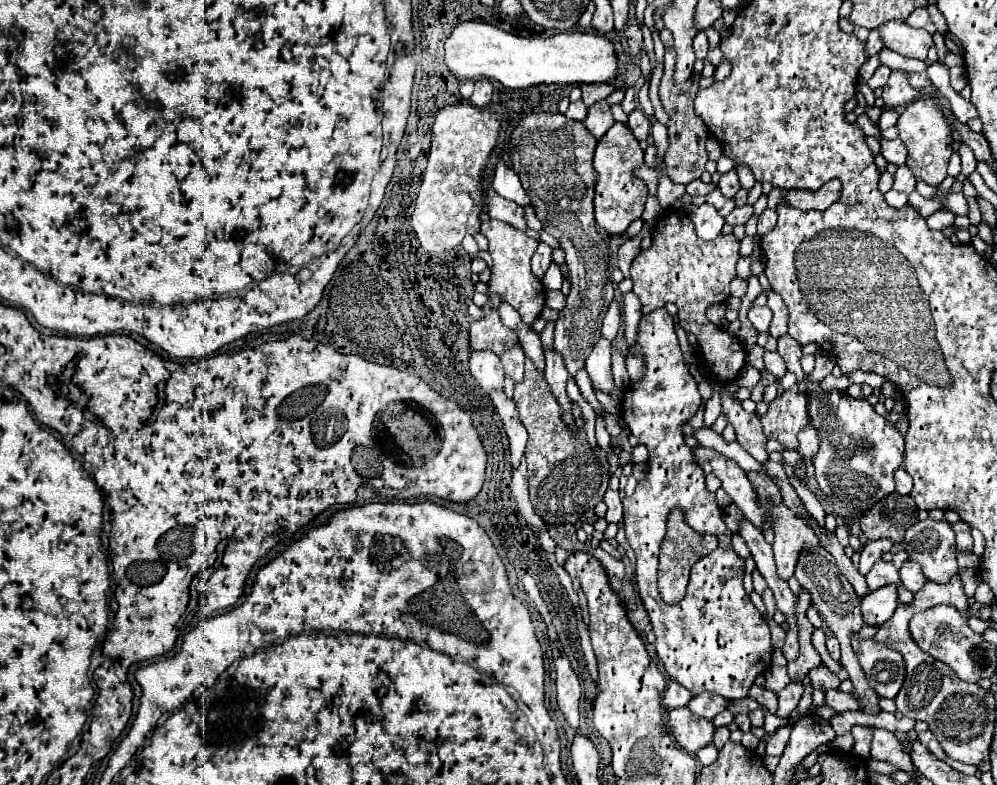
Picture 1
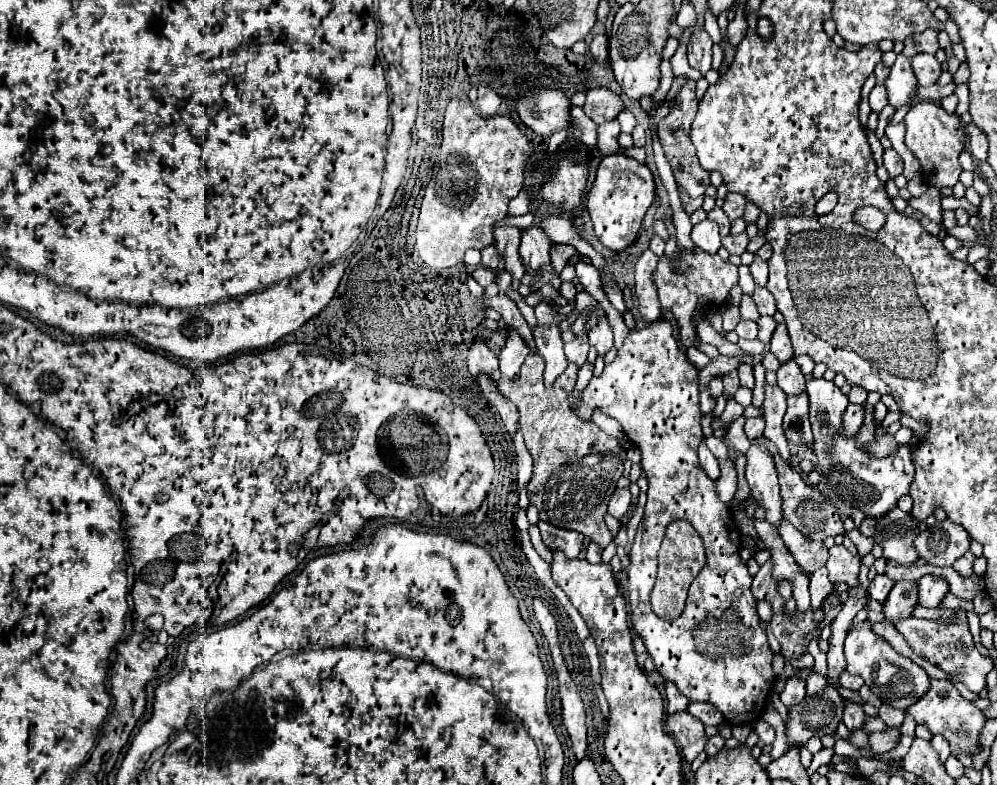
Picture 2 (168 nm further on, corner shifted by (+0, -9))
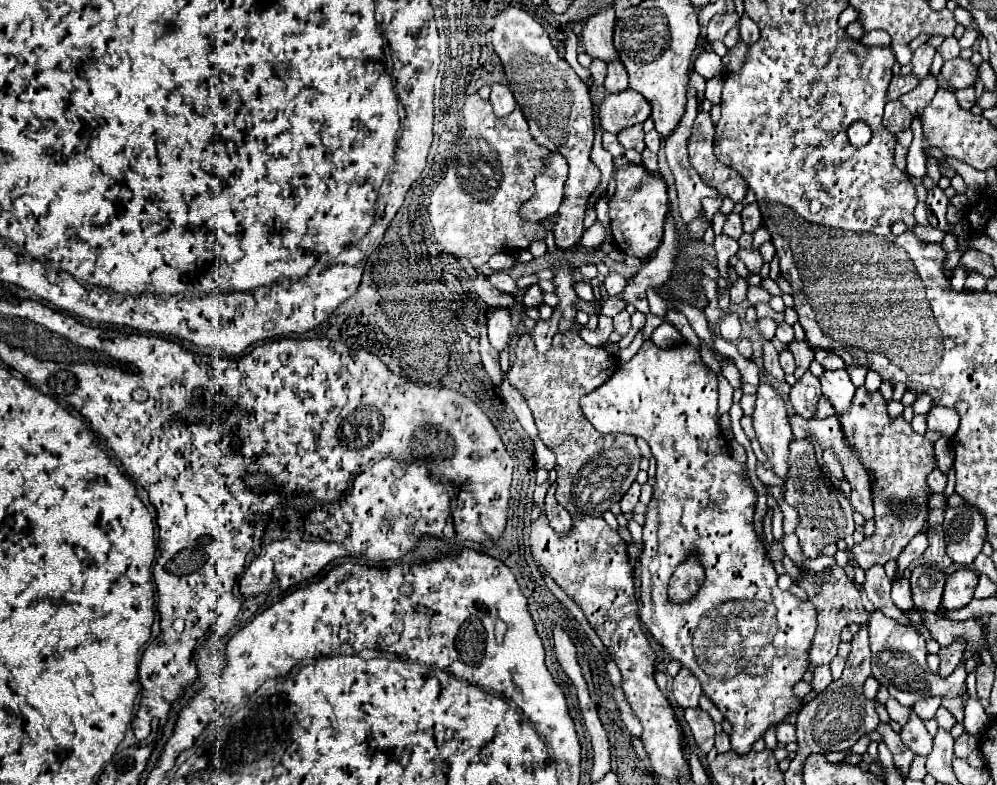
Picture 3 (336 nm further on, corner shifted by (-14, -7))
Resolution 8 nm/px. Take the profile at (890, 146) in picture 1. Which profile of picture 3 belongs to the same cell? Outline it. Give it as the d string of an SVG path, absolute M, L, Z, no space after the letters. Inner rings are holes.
M915 117L910 126L913 133L912 144L910 144L910 152L908 152L908 174L914 178L924 178L926 176L926 158L922 152L922 123L919 117Z

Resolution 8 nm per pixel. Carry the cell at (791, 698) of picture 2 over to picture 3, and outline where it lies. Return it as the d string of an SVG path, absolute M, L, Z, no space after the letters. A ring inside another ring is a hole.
M824 664L824 666L816 666L814 668L814 690L824 690L828 684L832 682L832 672L830 672L830 666Z

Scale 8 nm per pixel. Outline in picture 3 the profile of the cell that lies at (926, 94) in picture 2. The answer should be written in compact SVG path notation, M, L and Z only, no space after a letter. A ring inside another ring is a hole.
M966 88L966 90L956 90L956 98L960 102L962 108L970 110L974 106L974 88Z

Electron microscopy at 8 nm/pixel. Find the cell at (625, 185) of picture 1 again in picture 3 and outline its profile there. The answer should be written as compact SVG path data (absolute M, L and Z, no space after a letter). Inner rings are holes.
M628 164L616 172L616 192L608 202L610 230L616 248L628 256L650 258L662 244L664 218L668 214L668 192L662 176L648 176L640 164Z

